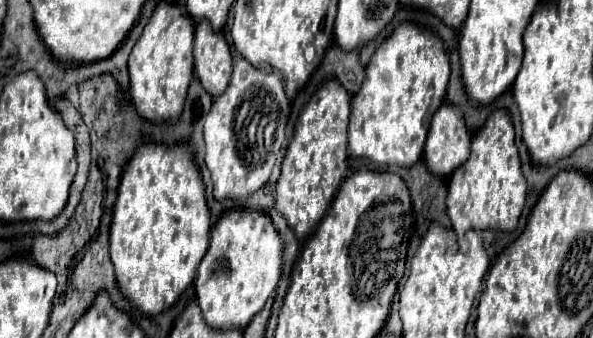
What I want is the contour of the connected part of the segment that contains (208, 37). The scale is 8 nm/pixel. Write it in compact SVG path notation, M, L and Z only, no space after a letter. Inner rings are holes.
M207 21L197 25L195 31L195 75L203 89L211 97L219 97L227 89L227 79L231 77L231 51L221 33L213 33Z

